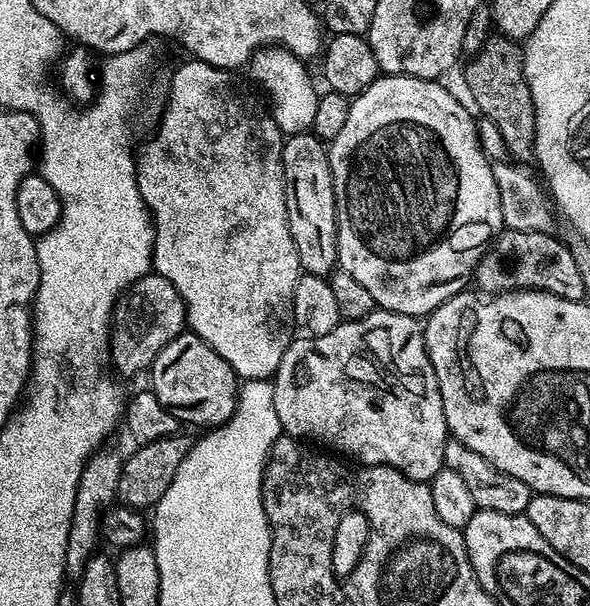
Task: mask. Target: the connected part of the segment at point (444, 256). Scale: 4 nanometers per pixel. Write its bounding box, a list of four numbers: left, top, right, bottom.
[327,75,504,318]

